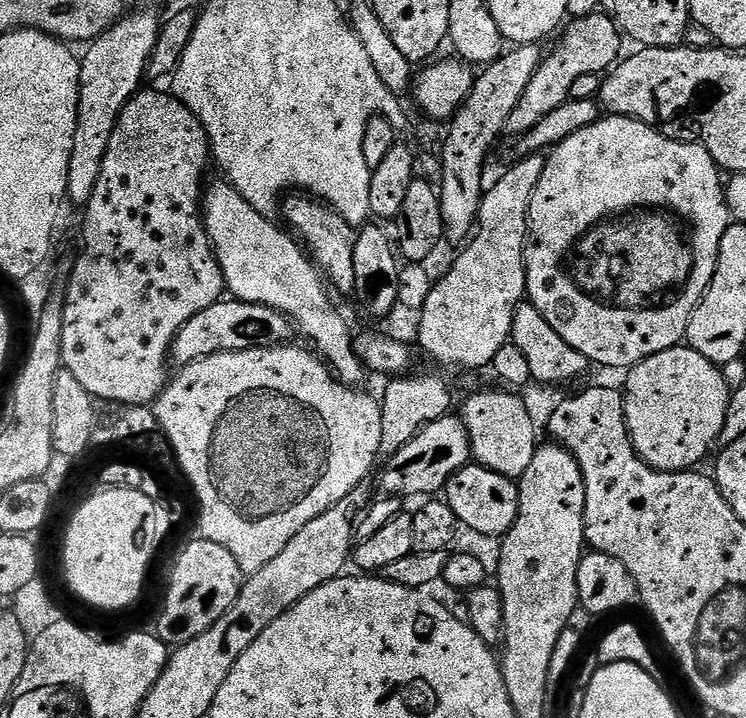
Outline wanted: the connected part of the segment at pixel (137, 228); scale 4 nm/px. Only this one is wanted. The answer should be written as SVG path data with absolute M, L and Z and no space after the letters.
M141 90L133 96L132 101L122 110L122 114L114 126L114 134L110 134L110 146L106 146L106 158L102 162L102 174L98 174L98 182L94 186L94 194L90 198L88 205L83 209L84 249L81 250L80 257L77 258L76 265L72 268L72 277L68 280L68 288L66 287L66 295L64 297L64 317L62 318L62 368L63 371L74 374L74 378L78 378L78 383L96 400L109 400L114 403L145 406L155 402L156 399L160 397L161 392L164 391L170 379L170 371L168 372L168 368L170 369L170 353L172 350L172 343L178 334L178 330L182 330L182 326L186 326L186 322L190 322L190 318L194 318L194 314L202 314L202 310L206 310L206 306L214 306L222 299L226 292L224 275L220 269L220 263L216 257L216 252L212 248L212 243L208 240L208 232L204 228L204 218L202 215L202 189L205 187L204 175L208 172L208 164L210 165L208 135L200 119L198 119L181 100L176 99L175 95L169 94L167 91L165 92L166 93L147 92L147 90Z

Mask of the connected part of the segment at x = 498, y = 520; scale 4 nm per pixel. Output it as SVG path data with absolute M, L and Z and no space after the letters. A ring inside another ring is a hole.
M469 462L462 470L451 476L442 496L450 510L454 510L457 521L480 536L502 538L518 518L520 490L517 481L475 462Z

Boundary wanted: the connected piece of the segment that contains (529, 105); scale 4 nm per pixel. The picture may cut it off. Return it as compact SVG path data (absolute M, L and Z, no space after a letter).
M599 11L592 16L575 17L571 23L559 33L561 36L556 49L549 51L541 60L534 78L530 78L530 86L526 86L526 94L518 98L518 106L514 106L514 114L510 114L507 126L507 131L513 132L513 137L519 138L524 132L529 132L538 126L538 122L542 122L542 118L546 118L546 114L558 110L562 102L570 99L570 86L574 86L577 78L585 74L600 76L607 73L621 59L622 33L611 16Z

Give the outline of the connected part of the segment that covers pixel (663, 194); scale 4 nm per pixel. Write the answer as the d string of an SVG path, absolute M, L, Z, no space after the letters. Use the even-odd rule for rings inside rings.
M608 114L599 120L595 120L595 122L590 126L586 126L586 130L578 130L578 134L570 134L570 138L566 138L562 143L557 144L555 148L551 149L551 151L547 153L544 162L544 169L542 170L542 178L538 178L538 186L534 186L534 194L530 198L530 210L528 211L528 246L527 248L524 249L524 261L526 262L526 282L528 283L528 290L526 293L527 299L542 314L542 318L546 318L546 322L550 322L550 326L554 326L554 330L558 330L558 334L562 334L562 338L564 339L564 341L574 350L578 350L578 354L582 354L593 365L601 364L601 366L604 368L624 368L623 370L631 370L635 364L641 364L643 360L645 360L646 358L650 358L654 354L658 354L662 350L670 350L671 348L677 347L676 343L674 343L673 340L618 340L618 336L612 336L612 334L610 334L610 332L614 332L614 330L608 330L608 322L610 322L610 326L616 326L614 322L620 322L620 318L622 318L622 316L618 316L618 318L616 318L616 314L618 314L618 312L622 312L622 314L632 314L632 322L634 322L634 324L636 324L636 322L638 322L638 324L640 324L640 322L648 322L648 316L642 316L642 314L664 314L664 306L662 306L662 302L664 302L664 304L668 304L668 298L670 298L670 294L680 294L680 286L686 286L686 290L690 290L690 292L692 292L692 294L694 294L694 296L696 296L699 299L704 297L704 295L706 294L706 290L710 286L710 278L714 278L714 266L718 262L718 246L722 246L722 234L726 234L726 230L728 229L730 223L730 217L727 208L727 198L725 196L725 184L719 181L720 172L721 169L716 167L714 158L710 158L710 154L706 151L706 149L702 145L684 144L680 140L672 140L668 136L665 136L664 133L661 132L659 128L652 128L649 126L649 124L644 124L642 121L635 120L634 118L630 118L629 116L614 116ZM637 210L663 210L665 213L667 213L669 217L671 217L674 224L679 226L680 230L683 232L683 235L686 237L685 244L687 247L688 260L691 260L690 274L700 274L700 276L698 276L698 280L694 282L694 280L691 280L689 277L681 279L680 276L678 276L672 280L672 284L675 284L676 287L668 288L668 281L663 279L662 281L660 281L661 295L655 298L654 306L649 306L645 308L639 308L638 306L626 306L622 303L616 303L616 296L604 296L603 299L593 297L590 300L588 300L588 296L584 296L584 300L580 300L580 292L576 292L576 288L572 288L572 276L568 276L568 268L564 268L564 258L571 256L572 253L576 251L577 245L580 242L582 242L584 236L587 235L587 233L591 231L591 229L596 225L601 224L604 221L607 221L609 218L625 217L631 213L635 213Z

